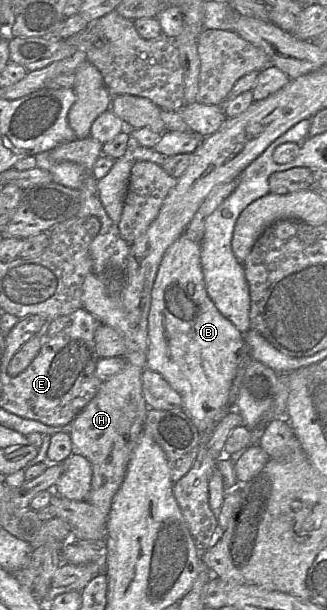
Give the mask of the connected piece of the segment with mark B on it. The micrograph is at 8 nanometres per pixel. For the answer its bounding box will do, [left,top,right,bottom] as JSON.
[146,233,248,435]

